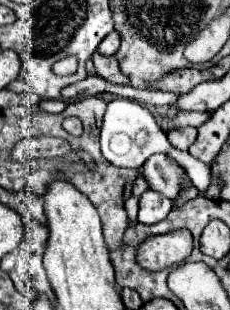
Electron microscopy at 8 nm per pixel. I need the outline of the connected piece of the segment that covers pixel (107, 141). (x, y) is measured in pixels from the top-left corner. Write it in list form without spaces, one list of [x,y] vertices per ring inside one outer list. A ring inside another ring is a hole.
[[[115,97],[109,105],[107,105],[107,113],[103,119],[103,127],[101,127],[101,151],[107,157],[107,161],[111,161],[117,167],[141,167],[151,155],[155,153],[165,153],[169,157],[173,157],[177,163],[181,163],[187,171],[187,175],[191,177],[193,185],[199,191],[205,191],[209,187],[211,180],[211,172],[208,165],[203,165],[201,161],[195,161],[195,157],[191,157],[187,151],[177,151],[171,147],[171,143],[167,141],[165,131],[161,131],[161,127],[157,125],[155,117],[151,115],[149,109],[141,107],[137,101],[133,99],[119,99]]]

